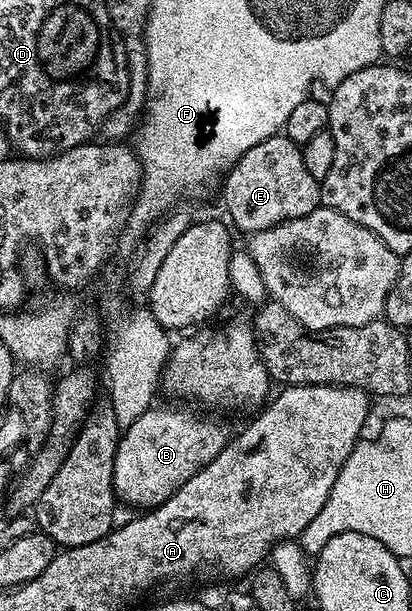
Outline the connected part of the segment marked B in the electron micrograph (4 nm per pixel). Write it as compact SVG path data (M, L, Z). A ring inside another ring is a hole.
M151 406L147 412L140 414L140 418L136 418L136 422L132 422L132 426L124 429L118 437L114 459L114 495L121 503L123 500L124 503L138 508L134 510L159 508L161 504L168 502L168 498L172 498L172 494L176 494L176 490L180 490L180 486L188 482L188 478L204 470L204 466L208 466L208 462L212 462L212 458L216 458L216 454L224 450L232 436L232 432L220 421L213 420L210 416L194 417L186 408L158 407Z

